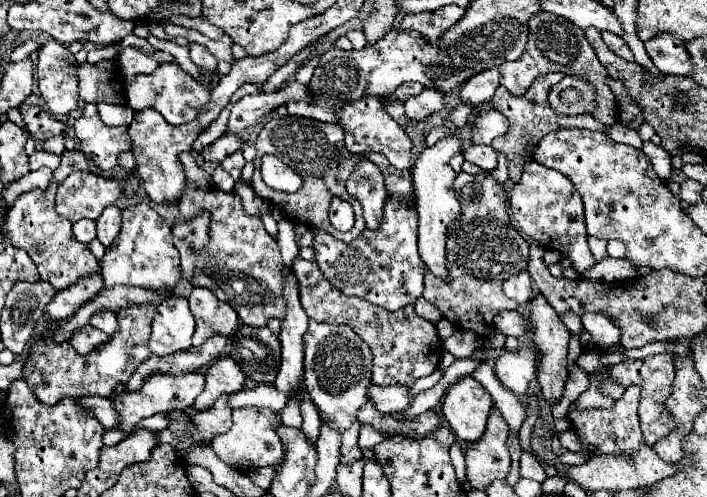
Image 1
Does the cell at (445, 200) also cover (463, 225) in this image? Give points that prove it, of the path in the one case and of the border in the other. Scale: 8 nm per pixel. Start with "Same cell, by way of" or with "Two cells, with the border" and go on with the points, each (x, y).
Two cells, with the border (451, 279), (446, 260), (446, 240), (450, 224), (458, 218), (461, 212), (461, 204), (458, 198), (456, 198), (453, 187), (457, 175)

